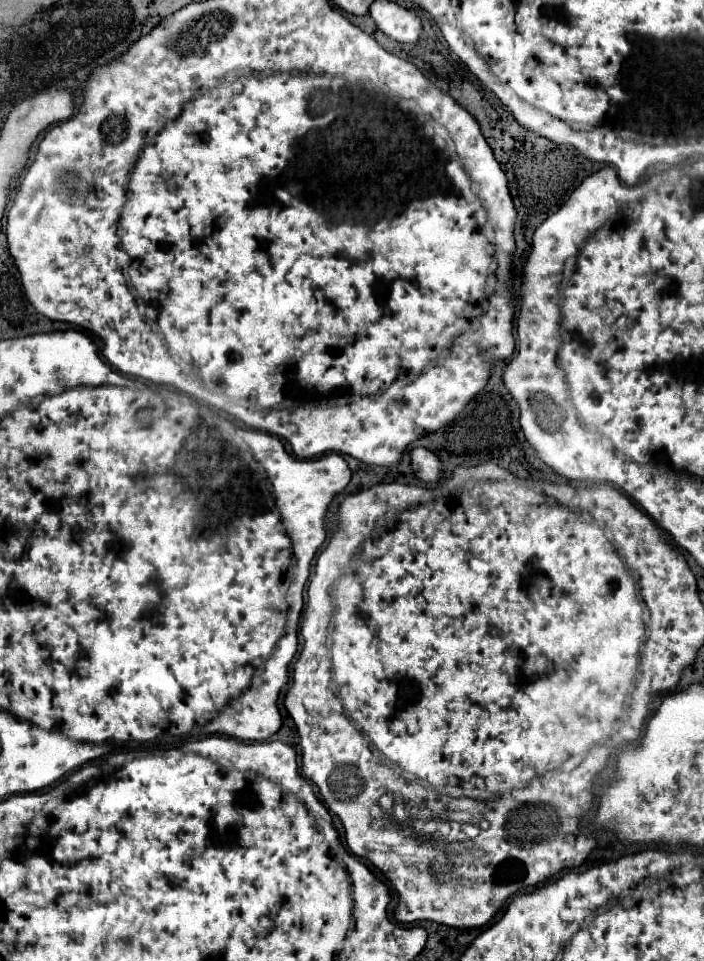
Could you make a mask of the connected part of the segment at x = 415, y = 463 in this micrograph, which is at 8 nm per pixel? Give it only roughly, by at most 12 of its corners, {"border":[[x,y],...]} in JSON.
{"border":[[423,447],[411,449],[413,475],[431,483],[441,475],[441,463]]}

